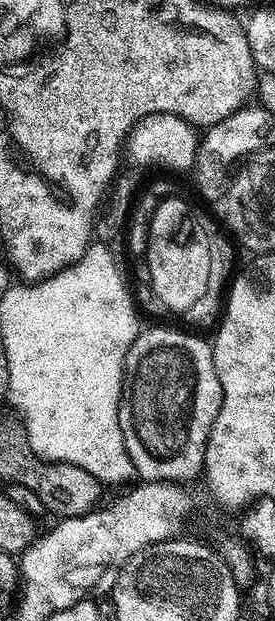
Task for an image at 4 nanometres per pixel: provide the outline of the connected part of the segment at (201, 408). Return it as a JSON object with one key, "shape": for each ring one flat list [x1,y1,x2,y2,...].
{"shape":[[149,328,138,332,135,342,125,355,125,368,121,371,121,405,119,414,119,430,123,430,123,442,127,446,127,454,133,463,134,473,142,481,163,480,166,482,186,482,202,475,205,467,205,451,207,450,207,438,211,434,211,426,219,414,219,406,223,402,223,390,219,386,219,374,215,374,215,362,213,361,213,345,208,339,201,336,192,336,189,332,176,332,173,328]]}

